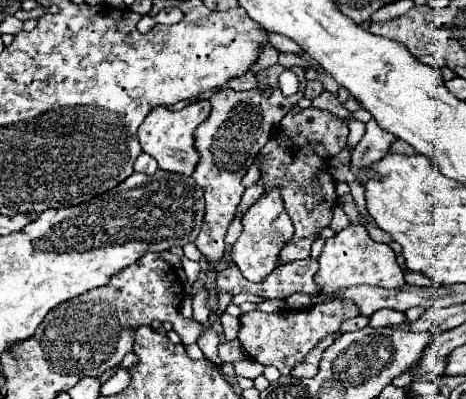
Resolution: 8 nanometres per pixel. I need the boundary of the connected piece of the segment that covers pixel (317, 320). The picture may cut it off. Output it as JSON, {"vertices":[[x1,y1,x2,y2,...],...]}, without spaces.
{"vertices":[[332,300,324,304,316,304,306,312,278,312,278,314,264,314,260,310,248,312,240,316,240,344,246,354,264,364,276,366,280,374,290,374,296,362,302,362,304,356,328,334,340,330,340,324,348,318,358,316,360,310,352,300]]}

